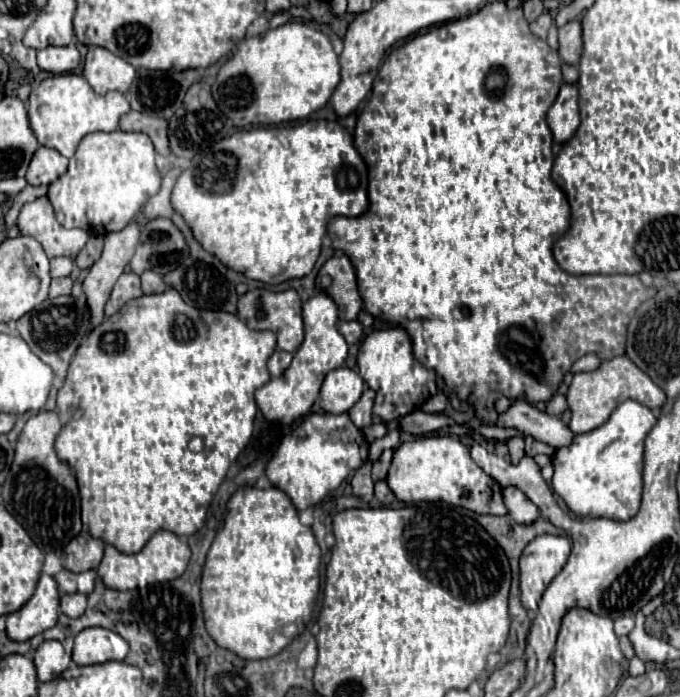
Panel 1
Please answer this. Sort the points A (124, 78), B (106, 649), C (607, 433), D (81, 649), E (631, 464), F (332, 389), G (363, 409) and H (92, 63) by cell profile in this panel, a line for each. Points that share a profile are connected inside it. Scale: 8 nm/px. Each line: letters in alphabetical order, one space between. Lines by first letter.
A H
B D
C E
F
G

